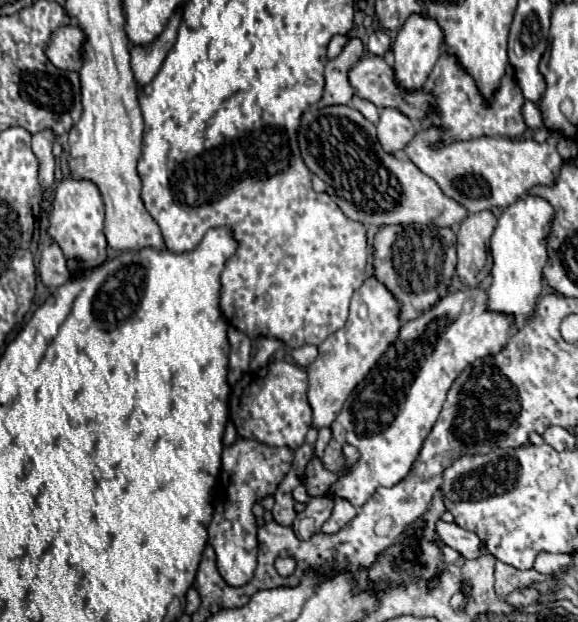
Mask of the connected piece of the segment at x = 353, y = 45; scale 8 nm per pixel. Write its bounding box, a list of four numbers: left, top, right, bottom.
[319,37,363,107]

